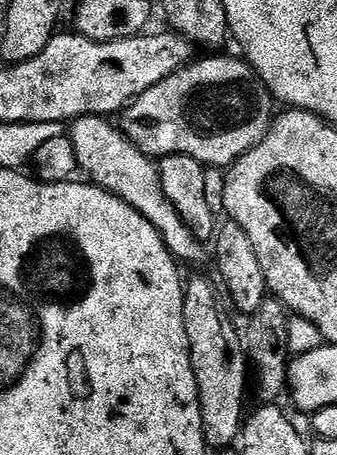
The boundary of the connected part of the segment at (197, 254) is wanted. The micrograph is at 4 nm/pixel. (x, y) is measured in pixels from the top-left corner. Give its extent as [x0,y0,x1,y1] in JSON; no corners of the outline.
[70,116,205,261]

